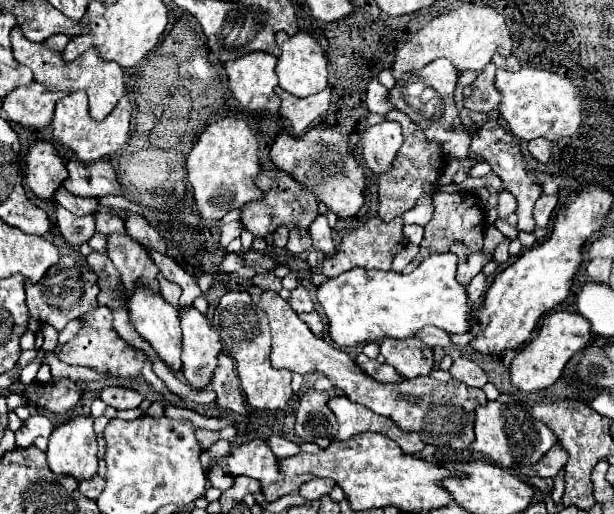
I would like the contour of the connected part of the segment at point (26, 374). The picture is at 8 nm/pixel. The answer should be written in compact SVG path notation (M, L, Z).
M37 349L37 357L35 357L35 361L33 361L33 363L29 363L25 369L21 369L21 383L29 385L31 381L35 381L35 375L37 375L39 367L43 365L43 357L45 357L45 355L47 355L47 351Z

